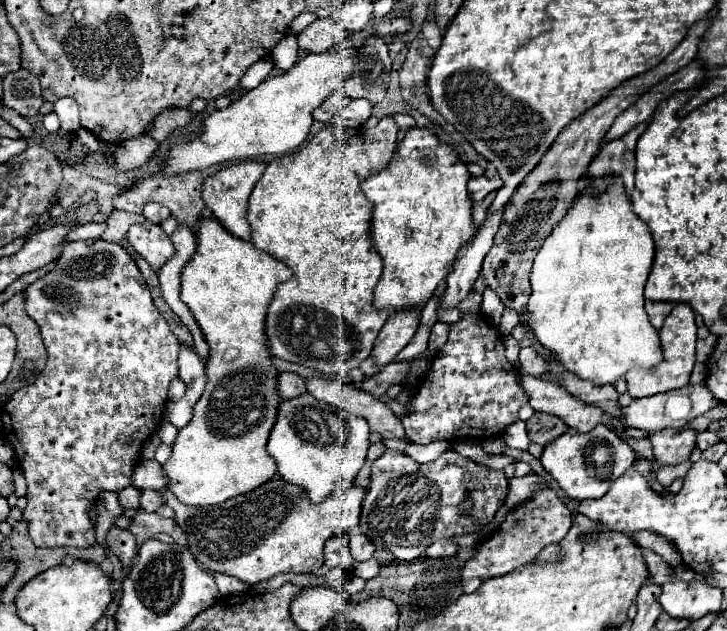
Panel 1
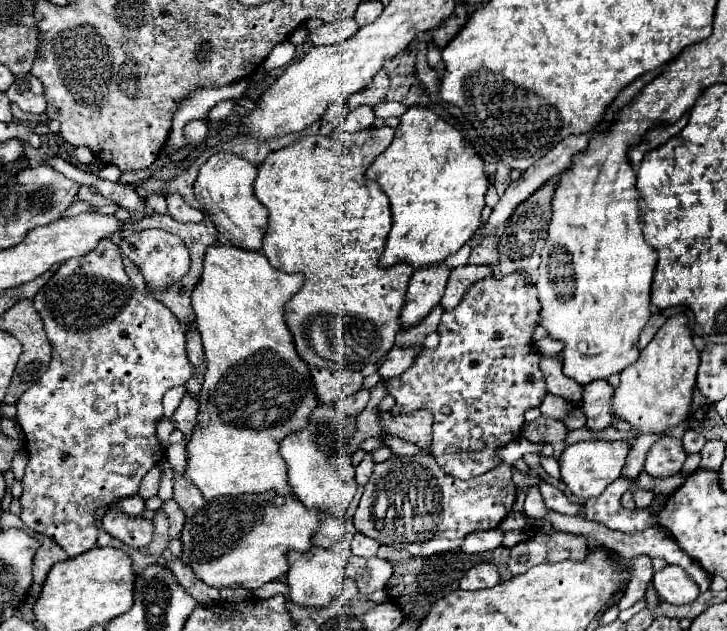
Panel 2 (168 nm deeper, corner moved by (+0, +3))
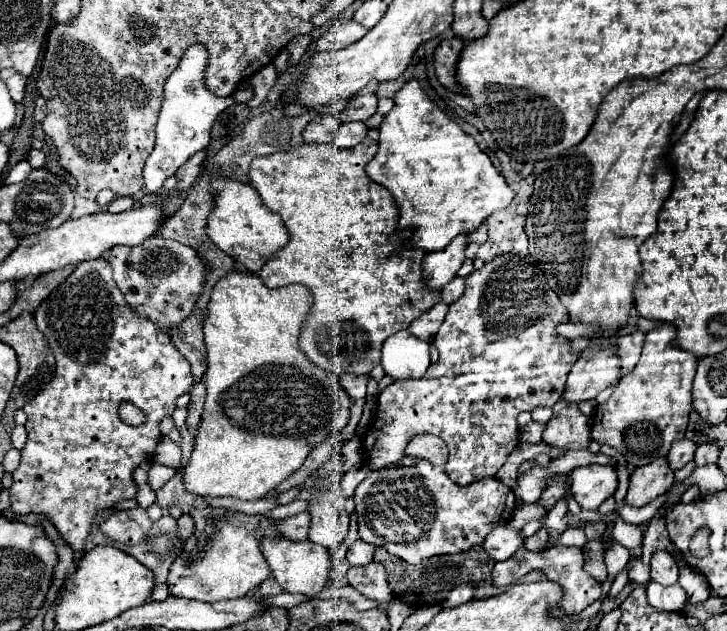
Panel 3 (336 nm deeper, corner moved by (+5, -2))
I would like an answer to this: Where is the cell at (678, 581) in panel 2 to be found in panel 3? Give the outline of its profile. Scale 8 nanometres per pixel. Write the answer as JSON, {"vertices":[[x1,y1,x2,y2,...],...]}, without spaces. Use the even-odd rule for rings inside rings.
{"vertices":[[665,549,655,551,651,557,651,581,657,581,661,585,673,585,677,577,679,577,677,563,669,555,669,551]]}

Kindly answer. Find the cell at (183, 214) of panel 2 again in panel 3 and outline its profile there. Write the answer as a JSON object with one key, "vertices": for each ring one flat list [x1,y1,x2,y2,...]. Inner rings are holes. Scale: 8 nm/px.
{"vertices":[[199,151,195,153,179,171,177,171,177,179,179,179,179,187,177,187,177,193,185,193,191,189,191,185,195,183,199,171,201,171,201,165,205,161,205,151]]}

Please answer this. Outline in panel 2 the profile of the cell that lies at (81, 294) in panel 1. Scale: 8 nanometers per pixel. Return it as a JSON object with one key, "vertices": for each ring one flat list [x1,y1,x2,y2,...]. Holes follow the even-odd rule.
{"vertices":[[100,240,100,244,92,252,88,252,88,256,80,256,76,260,66,260,52,274,52,278,40,288,38,296,34,298,34,308,42,316,44,330,46,330,46,336,52,346,52,360,50,360,46,374,36,384,32,384,16,402,16,408,18,408,16,422,22,428,24,446,28,452,28,466,26,466,26,474,22,478,24,494,20,498,20,504,22,504,20,518,30,530,52,538,60,548,66,550,66,554,70,558,74,558,86,550,92,550,96,544,96,534,99,529,94,512,100,506,106,506,118,498,134,496,138,492,138,484,146,476,146,472,164,458,166,450,156,440,156,424,162,418,162,396,166,390,170,390,174,386,184,386,186,380,192,376,192,366,186,358,186,350,184,350,186,340,184,340,184,330,182,330,180,322,176,320,176,316,172,316,172,312,162,302,158,302,152,296,150,288,144,284,144,278,140,276,140,270,128,258,122,256,120,248,112,240]]}

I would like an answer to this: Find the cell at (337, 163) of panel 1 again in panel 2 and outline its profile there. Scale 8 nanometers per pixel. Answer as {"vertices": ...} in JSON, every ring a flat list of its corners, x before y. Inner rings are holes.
{"vertices":[[390,126,366,128,354,134,334,130,328,136,308,136,288,148,276,150,258,168,254,194,268,208,268,228,262,240,262,252,274,268,302,272,306,278,304,288,300,288,284,308,284,320,300,360,308,366,360,370,366,364,382,362,394,346,394,336,400,330,398,314,406,300,406,286,412,276,412,268,406,264,398,264,388,270,378,266,392,218,386,194,376,182,366,178,368,166,388,148,392,138,394,128]]}

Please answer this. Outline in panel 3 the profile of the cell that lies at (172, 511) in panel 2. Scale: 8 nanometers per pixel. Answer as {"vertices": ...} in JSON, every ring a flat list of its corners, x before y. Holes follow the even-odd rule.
{"vertices":[[183,515,181,519,177,519,179,537,181,537,181,539,187,539,187,537,193,535,193,531,195,531,195,525,193,525,193,523,195,523,195,521,193,521,189,515]]}

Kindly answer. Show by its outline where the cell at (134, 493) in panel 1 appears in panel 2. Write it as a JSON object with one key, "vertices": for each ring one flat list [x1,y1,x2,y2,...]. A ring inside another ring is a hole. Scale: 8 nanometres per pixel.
{"vertices":[[154,466,154,468,144,476,144,480,142,480,140,488,138,488,138,496,140,496,142,500,148,500,148,498,156,496,156,492,158,492,158,480,160,480,160,468]]}

